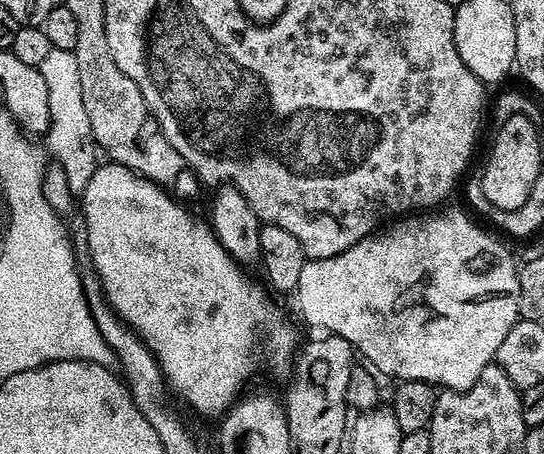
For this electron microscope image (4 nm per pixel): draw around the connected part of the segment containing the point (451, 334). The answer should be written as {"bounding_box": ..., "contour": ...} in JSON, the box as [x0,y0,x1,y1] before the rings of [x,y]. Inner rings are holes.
{"bounding_box":[294,210,520,390],"contour":[[[436,210],[433,211],[431,214],[405,215],[403,218],[389,223],[383,230],[377,230],[373,232],[372,235],[365,236],[363,240],[359,240],[359,242],[357,242],[354,246],[350,246],[349,248],[347,248],[346,251],[344,251],[342,254],[338,254],[334,258],[326,258],[325,260],[308,260],[302,266],[302,274],[298,277],[298,286],[296,287],[296,291],[294,293],[294,299],[296,299],[298,303],[300,303],[300,312],[302,315],[304,315],[304,320],[306,323],[313,324],[313,326],[316,328],[324,327],[320,329],[323,329],[325,333],[335,334],[342,337],[343,340],[348,341],[348,343],[352,345],[353,349],[355,349],[355,351],[359,353],[359,355],[361,352],[361,354],[365,356],[363,359],[367,361],[367,363],[378,366],[378,370],[386,370],[386,374],[390,377],[395,378],[397,381],[421,380],[422,382],[426,382],[427,384],[439,386],[441,389],[444,390],[463,390],[465,388],[469,388],[470,386],[474,386],[474,382],[478,378],[478,374],[482,374],[482,370],[487,364],[493,363],[493,361],[495,361],[498,346],[502,346],[502,338],[506,338],[506,334],[510,334],[510,326],[514,326],[517,320],[520,319],[520,311],[518,310],[518,290],[520,289],[520,287],[518,286],[518,278],[520,277],[520,274],[518,271],[517,261],[512,261],[511,254],[508,253],[507,250],[504,249],[503,246],[500,245],[499,242],[496,241],[495,238],[492,237],[486,229],[479,228],[479,226],[476,225],[475,222],[472,221],[466,213],[440,211],[444,210]]]}

